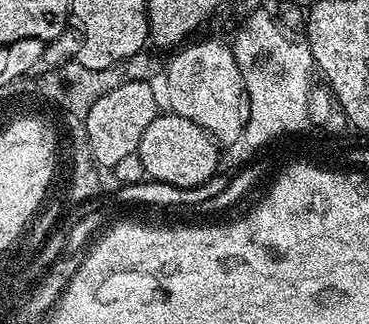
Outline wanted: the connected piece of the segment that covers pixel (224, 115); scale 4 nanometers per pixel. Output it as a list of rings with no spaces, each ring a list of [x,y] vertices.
[[[223,41],[191,44],[184,44],[178,50],[180,53],[165,65],[170,112],[197,123],[197,127],[215,138],[220,146],[227,147],[242,138],[249,119],[249,99],[237,67],[234,48]]]

